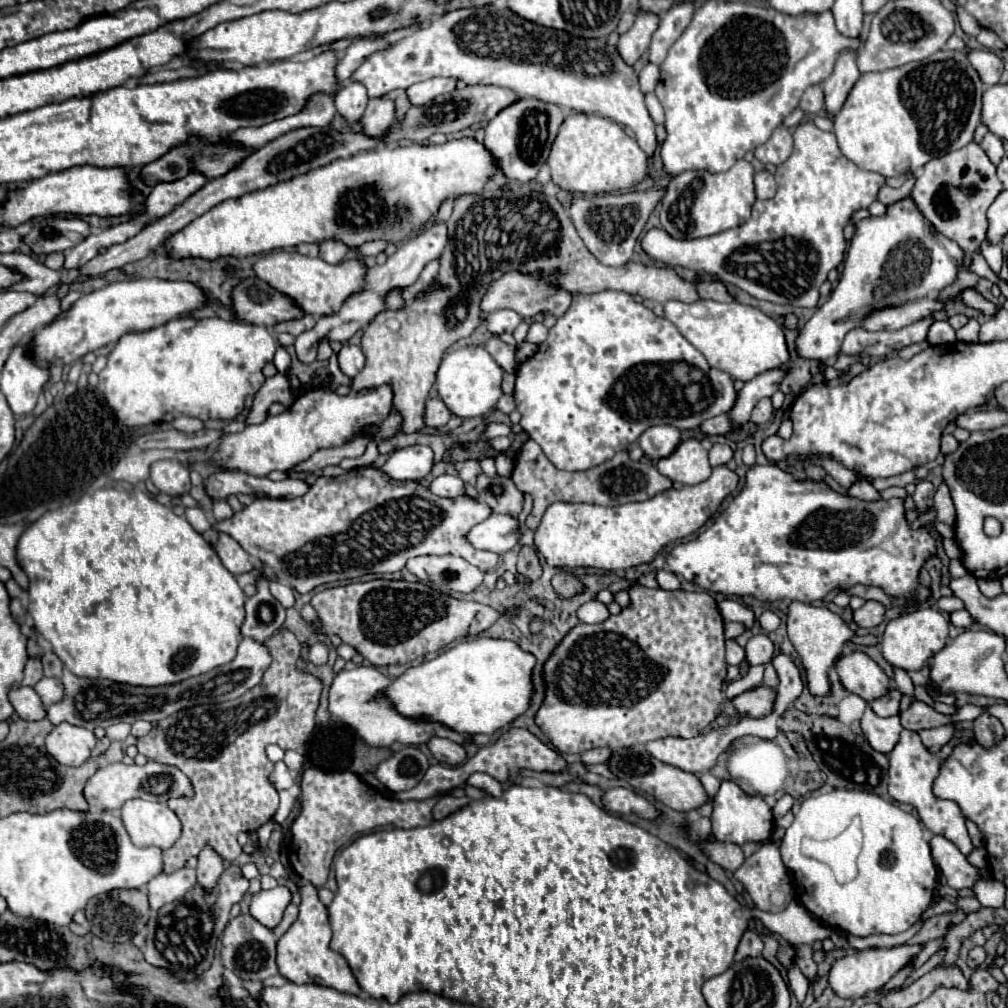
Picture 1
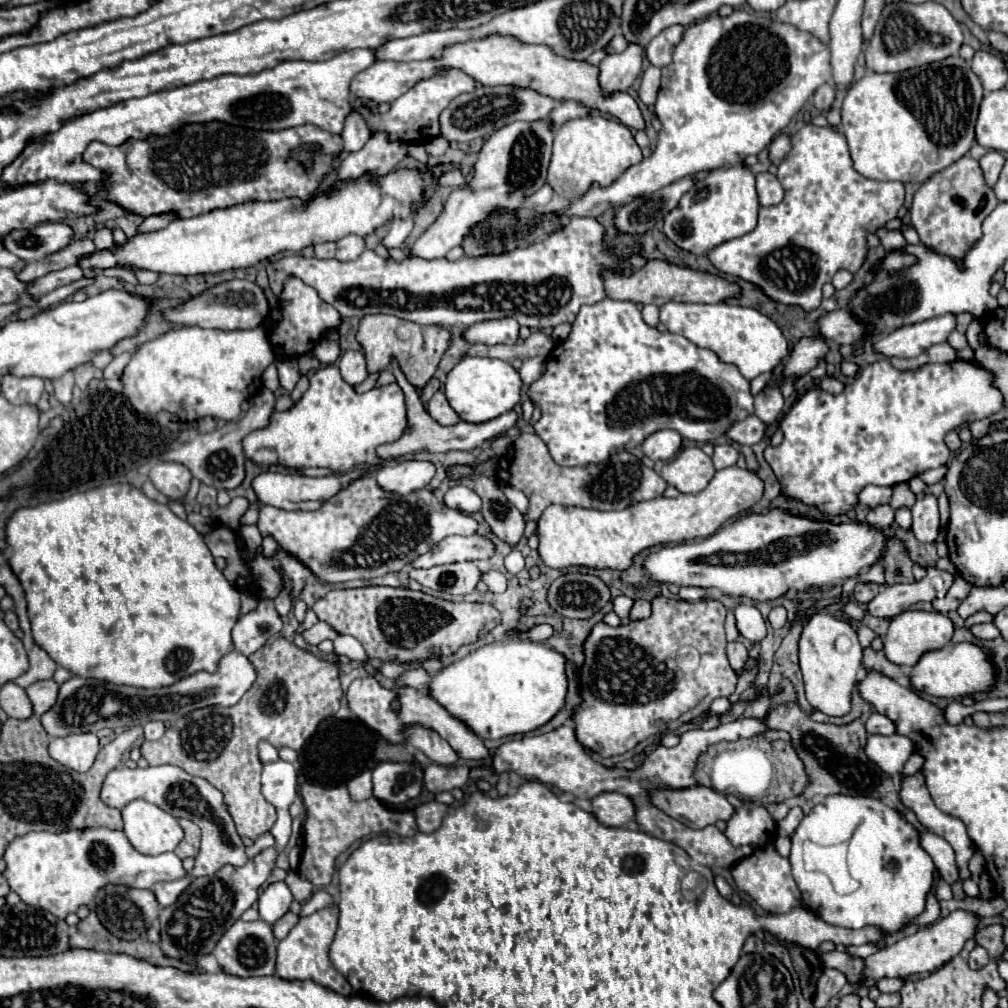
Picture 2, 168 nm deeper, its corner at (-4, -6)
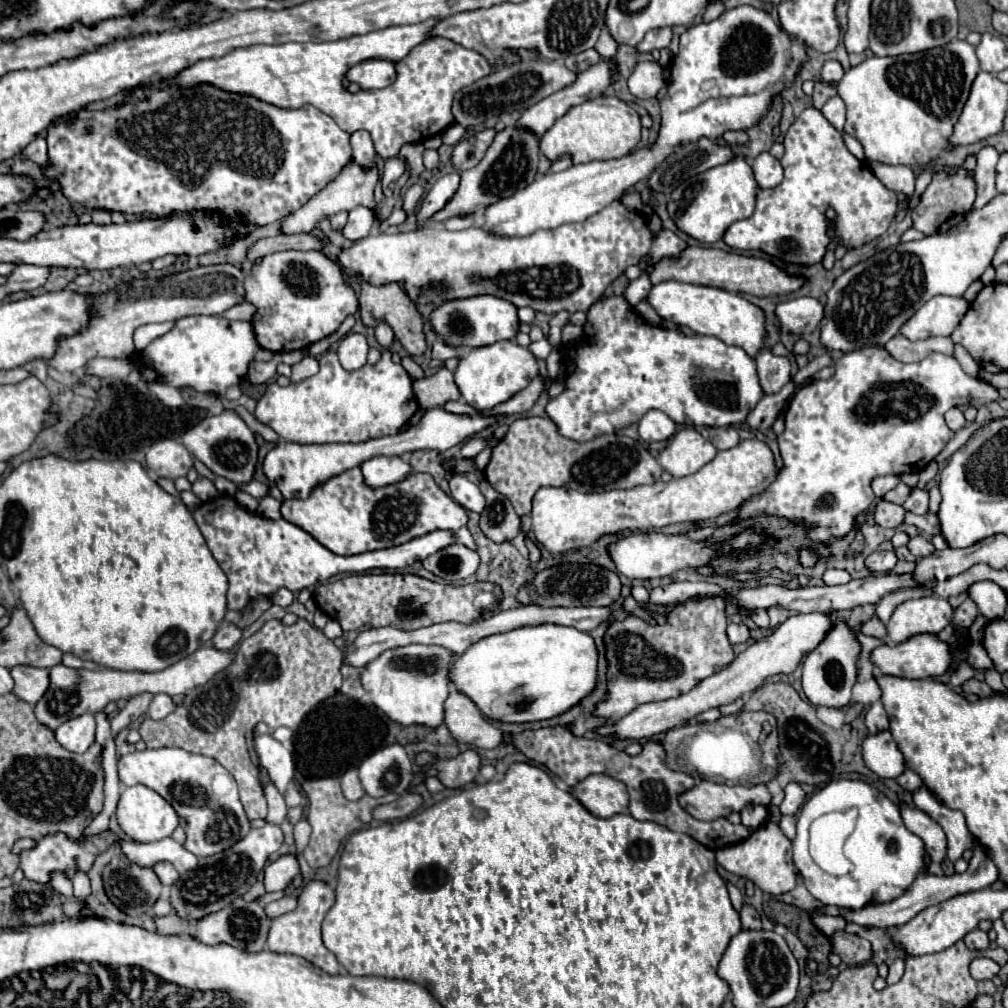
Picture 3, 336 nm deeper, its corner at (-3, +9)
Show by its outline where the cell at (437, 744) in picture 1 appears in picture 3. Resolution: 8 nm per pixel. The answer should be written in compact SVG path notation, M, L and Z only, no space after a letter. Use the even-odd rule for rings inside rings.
M405 645L381 653L367 663L361 673L363 687L371 693L373 703L399 725L425 725L437 729L443 723L443 701L449 695L447 669L451 653L437 645Z

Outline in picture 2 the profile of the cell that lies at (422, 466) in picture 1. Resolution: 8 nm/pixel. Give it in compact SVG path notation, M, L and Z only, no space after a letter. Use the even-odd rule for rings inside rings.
M390 460L376 472L376 482L382 490L404 496L414 490L426 488L428 482L434 478L434 472L434 464L430 462Z

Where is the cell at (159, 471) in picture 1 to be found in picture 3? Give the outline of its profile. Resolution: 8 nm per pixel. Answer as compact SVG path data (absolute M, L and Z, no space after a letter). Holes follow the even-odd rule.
M165 439L149 447L147 467L153 469L159 477L167 477L173 481L177 477L187 475L187 471L193 467L193 457L181 443Z

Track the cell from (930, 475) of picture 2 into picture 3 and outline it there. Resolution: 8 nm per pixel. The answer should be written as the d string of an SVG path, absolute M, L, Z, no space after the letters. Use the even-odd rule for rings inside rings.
M976 422L967 424L963 429L957 431L954 437L948 442L942 452L935 457L935 461L938 463L943 462L949 458L955 451L960 449L971 437L971 435L981 427L982 425Z

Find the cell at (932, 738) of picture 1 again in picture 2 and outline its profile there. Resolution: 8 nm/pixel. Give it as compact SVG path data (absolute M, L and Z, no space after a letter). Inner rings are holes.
M914 752L914 754L910 756L910 760L906 762L906 766L904 766L904 770L902 770L902 776L912 776L912 774L916 774L916 772L922 768L922 764L924 764L924 758Z

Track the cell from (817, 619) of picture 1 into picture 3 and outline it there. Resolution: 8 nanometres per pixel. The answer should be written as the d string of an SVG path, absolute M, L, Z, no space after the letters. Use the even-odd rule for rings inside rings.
M837 617L831 623L825 639L805 655L803 659L803 691L813 705L825 707L845 707L851 701L851 687L857 681L857 657L861 653L861 643L855 631L847 625L847 619Z

